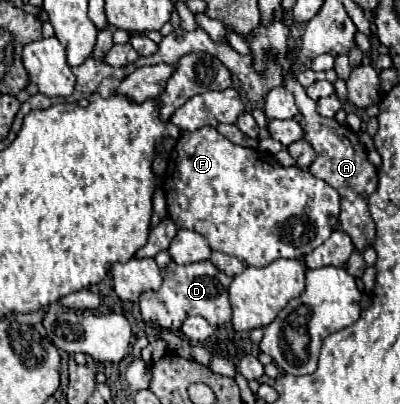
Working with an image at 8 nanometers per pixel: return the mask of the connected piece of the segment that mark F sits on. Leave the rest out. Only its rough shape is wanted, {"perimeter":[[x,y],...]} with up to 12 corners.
{"perimeter":[[182,132],[178,228],[246,266],[302,260],[340,196],[270,152]]}

